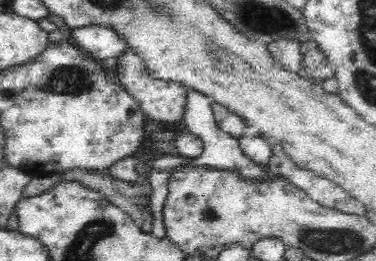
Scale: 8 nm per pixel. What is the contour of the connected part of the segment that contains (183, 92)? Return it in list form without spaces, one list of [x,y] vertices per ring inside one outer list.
[[[127,46],[125,52],[117,58],[117,80],[140,106],[147,118],[155,122],[155,126],[162,129],[177,129],[178,123],[185,118],[185,104],[187,104],[188,89],[175,83],[158,81],[151,77],[146,64],[135,51]]]

